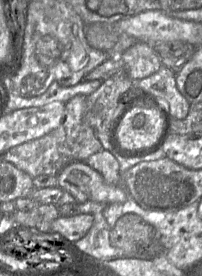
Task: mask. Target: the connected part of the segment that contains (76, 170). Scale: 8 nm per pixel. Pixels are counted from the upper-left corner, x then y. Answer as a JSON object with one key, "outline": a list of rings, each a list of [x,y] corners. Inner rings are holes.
{"outline":[[[85,161],[73,162],[57,175],[58,187],[73,196],[77,202],[123,203],[127,191],[123,188],[121,173],[118,185],[108,184],[103,176]]]}

